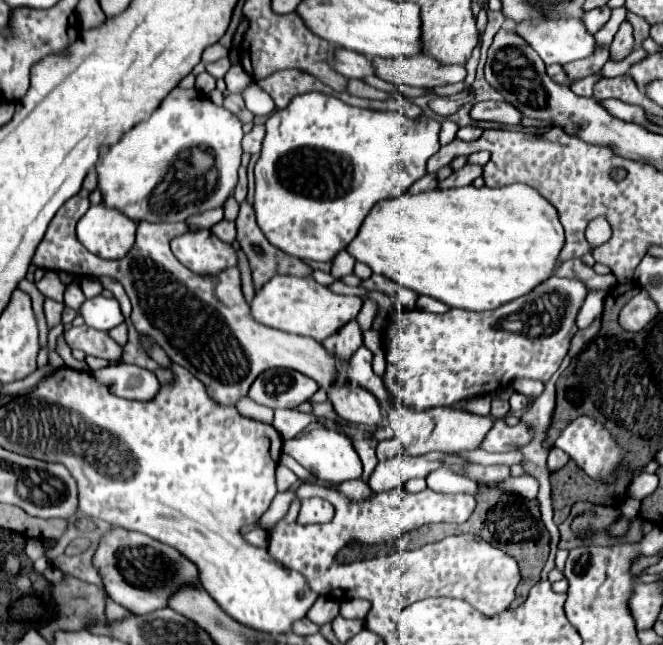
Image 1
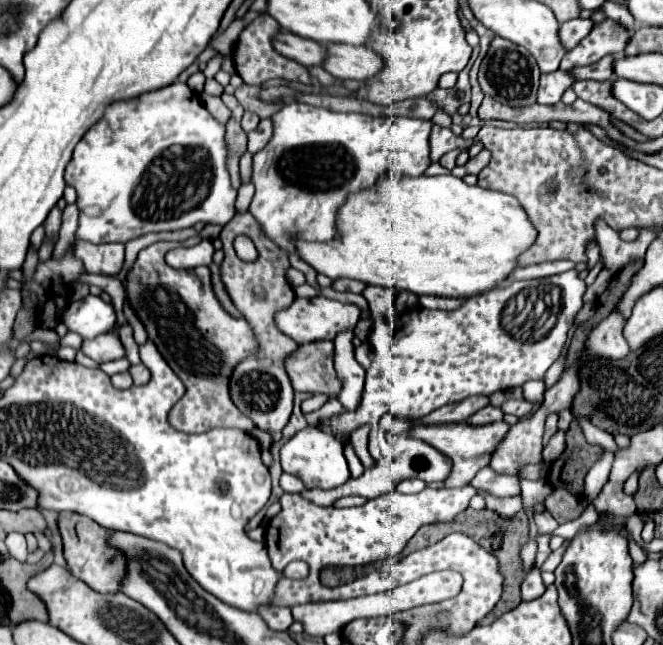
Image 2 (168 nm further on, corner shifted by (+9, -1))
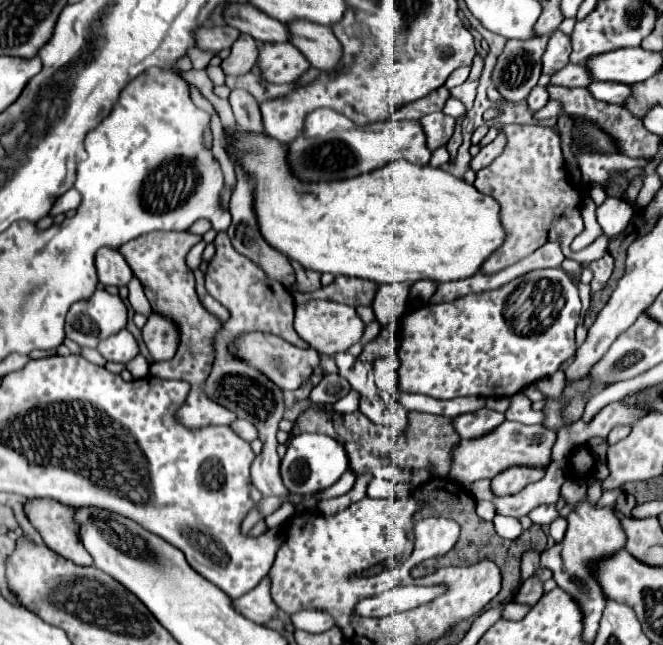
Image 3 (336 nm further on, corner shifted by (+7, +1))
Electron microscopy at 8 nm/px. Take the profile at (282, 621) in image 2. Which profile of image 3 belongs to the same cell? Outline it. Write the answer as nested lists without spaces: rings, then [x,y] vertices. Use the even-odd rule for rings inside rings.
[[[269,574],[247,594],[243,594],[241,598],[233,600],[233,608],[239,610],[239,614],[243,614],[247,620],[257,622],[257,624],[265,624],[267,620],[275,618],[277,612],[277,604],[273,604],[271,598],[271,584],[269,584]]]

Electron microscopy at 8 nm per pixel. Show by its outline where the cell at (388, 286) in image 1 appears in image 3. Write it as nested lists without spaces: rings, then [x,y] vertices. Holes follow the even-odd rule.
[[[383,284],[373,300],[373,314],[381,326],[397,322],[407,306],[409,284]]]

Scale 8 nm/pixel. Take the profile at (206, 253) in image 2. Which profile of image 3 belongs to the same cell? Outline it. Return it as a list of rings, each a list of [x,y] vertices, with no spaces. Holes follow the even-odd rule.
[[[199,242],[199,244],[195,244],[195,246],[189,250],[189,254],[187,254],[187,260],[185,260],[185,262],[187,262],[187,266],[189,266],[191,270],[197,270],[197,268],[199,268],[203,248],[205,248],[205,242]]]

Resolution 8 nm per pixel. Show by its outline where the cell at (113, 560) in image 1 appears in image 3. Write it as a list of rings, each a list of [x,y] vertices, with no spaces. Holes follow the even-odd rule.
[[[49,498],[27,500],[25,516],[41,534],[43,542],[57,554],[73,560],[75,564],[91,566],[93,558],[79,540],[79,524],[73,520],[73,508]]]

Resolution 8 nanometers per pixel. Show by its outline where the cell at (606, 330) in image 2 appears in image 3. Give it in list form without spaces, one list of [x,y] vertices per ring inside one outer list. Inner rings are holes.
[[[509,468],[491,480],[491,492],[495,496],[513,496],[521,492],[527,484],[541,480],[545,470],[537,468]]]

